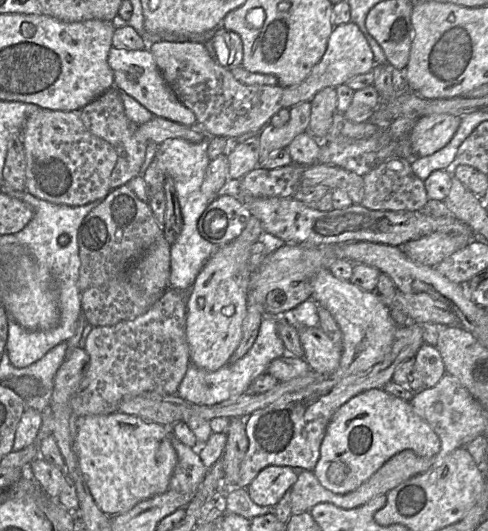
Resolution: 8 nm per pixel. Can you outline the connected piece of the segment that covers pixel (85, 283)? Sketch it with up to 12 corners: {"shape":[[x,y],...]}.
{"shape":[[110,190],[78,231],[89,325],[146,313],[131,270],[161,235],[149,204]]}

